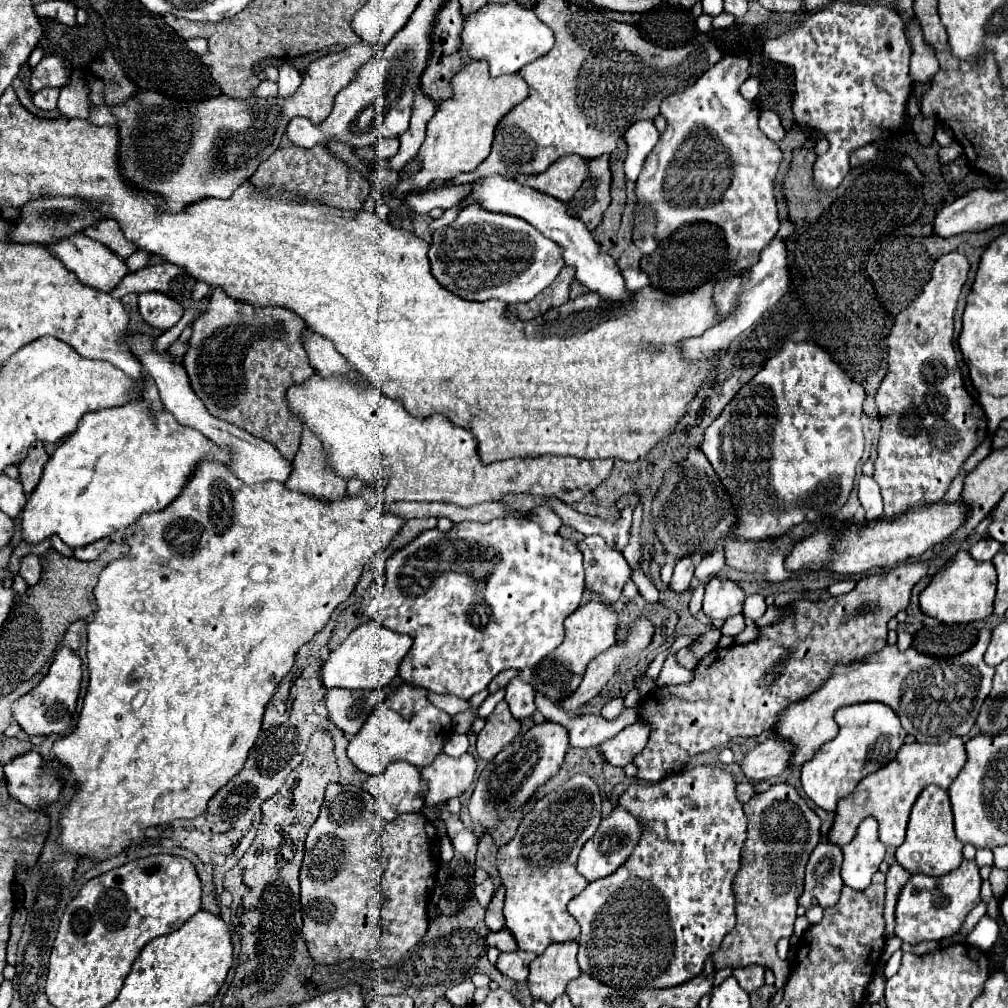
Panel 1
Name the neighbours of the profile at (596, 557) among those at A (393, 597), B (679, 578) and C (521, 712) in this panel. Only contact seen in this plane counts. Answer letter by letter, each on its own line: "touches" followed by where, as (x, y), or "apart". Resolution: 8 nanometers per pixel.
A: touches (582, 564)
B: apart
C: apart

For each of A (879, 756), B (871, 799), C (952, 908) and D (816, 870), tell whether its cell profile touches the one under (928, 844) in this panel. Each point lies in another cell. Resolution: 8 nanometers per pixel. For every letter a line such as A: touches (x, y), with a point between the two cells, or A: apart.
A: apart
B: touches (913, 805)
C: touches (940, 875)
D: apart

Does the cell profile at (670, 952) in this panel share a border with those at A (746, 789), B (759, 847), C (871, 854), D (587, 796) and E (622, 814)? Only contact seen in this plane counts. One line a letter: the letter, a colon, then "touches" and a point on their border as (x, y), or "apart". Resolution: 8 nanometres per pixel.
A: touches (736, 797)
B: touches (733, 880)
C: apart
D: touches (572, 915)
E: touches (635, 846)

